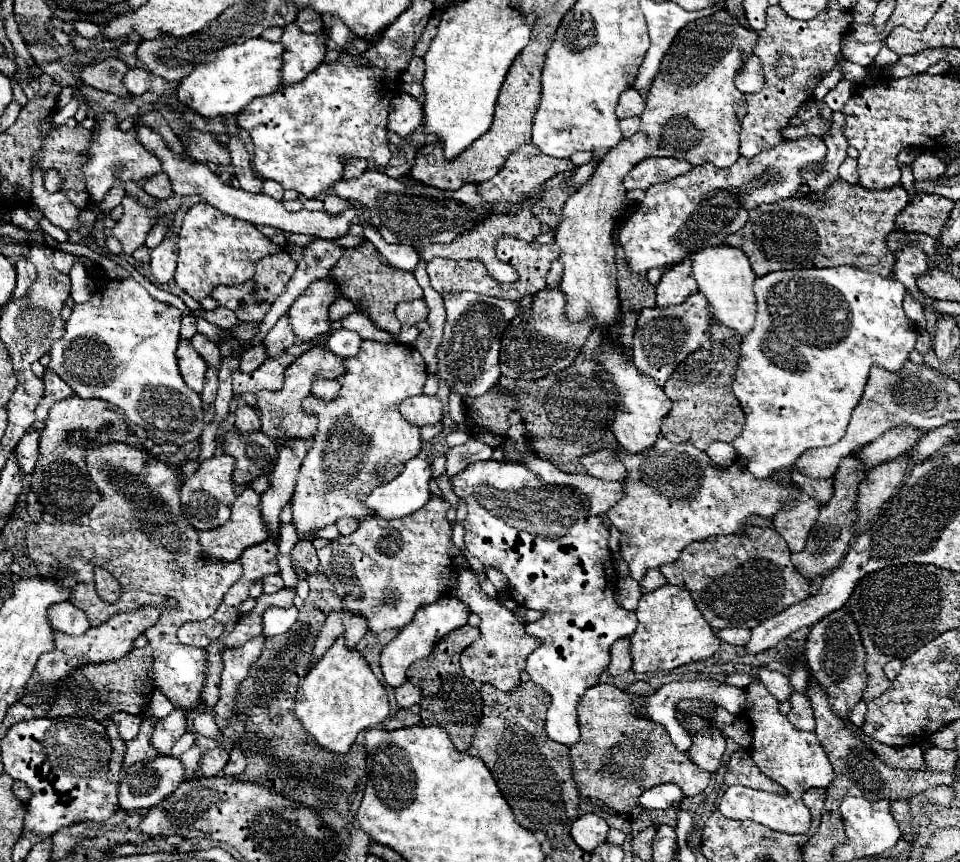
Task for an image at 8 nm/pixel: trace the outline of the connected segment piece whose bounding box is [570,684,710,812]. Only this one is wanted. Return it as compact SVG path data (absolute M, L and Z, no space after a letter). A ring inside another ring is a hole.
M596 684L582 694L578 704L582 738L570 748L574 780L580 794L586 798L598 798L616 812L628 812L638 806L642 792L664 782L678 784L684 794L700 794L710 784L710 772L704 772L690 762L688 754L680 754L666 728L630 716L630 700L634 698L636 696L628 696L610 684Z

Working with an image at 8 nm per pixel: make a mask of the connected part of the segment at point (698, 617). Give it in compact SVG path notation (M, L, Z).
M666 584L650 594L644 594L638 604L636 616L638 628L630 638L634 644L634 672L670 672L678 666L712 658L720 646L720 638L696 608L690 592L680 586Z

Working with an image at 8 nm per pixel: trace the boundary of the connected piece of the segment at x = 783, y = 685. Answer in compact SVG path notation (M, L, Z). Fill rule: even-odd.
M760 666L760 674L758 674L758 678L760 678L762 684L766 684L766 688L768 688L780 702L786 700L786 698L790 698L790 694L792 694L792 686L790 686L788 676L784 676L782 672L772 672L772 670Z

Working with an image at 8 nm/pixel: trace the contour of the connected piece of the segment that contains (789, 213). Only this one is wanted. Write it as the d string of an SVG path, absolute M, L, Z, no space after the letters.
M838 178L826 190L812 192L806 198L760 204L750 212L746 226L738 234L730 234L724 244L742 248L756 276L786 268L834 268L848 264L890 278L896 256L888 248L886 236L894 230L894 220L906 204L908 194L902 184L888 190L868 190Z

